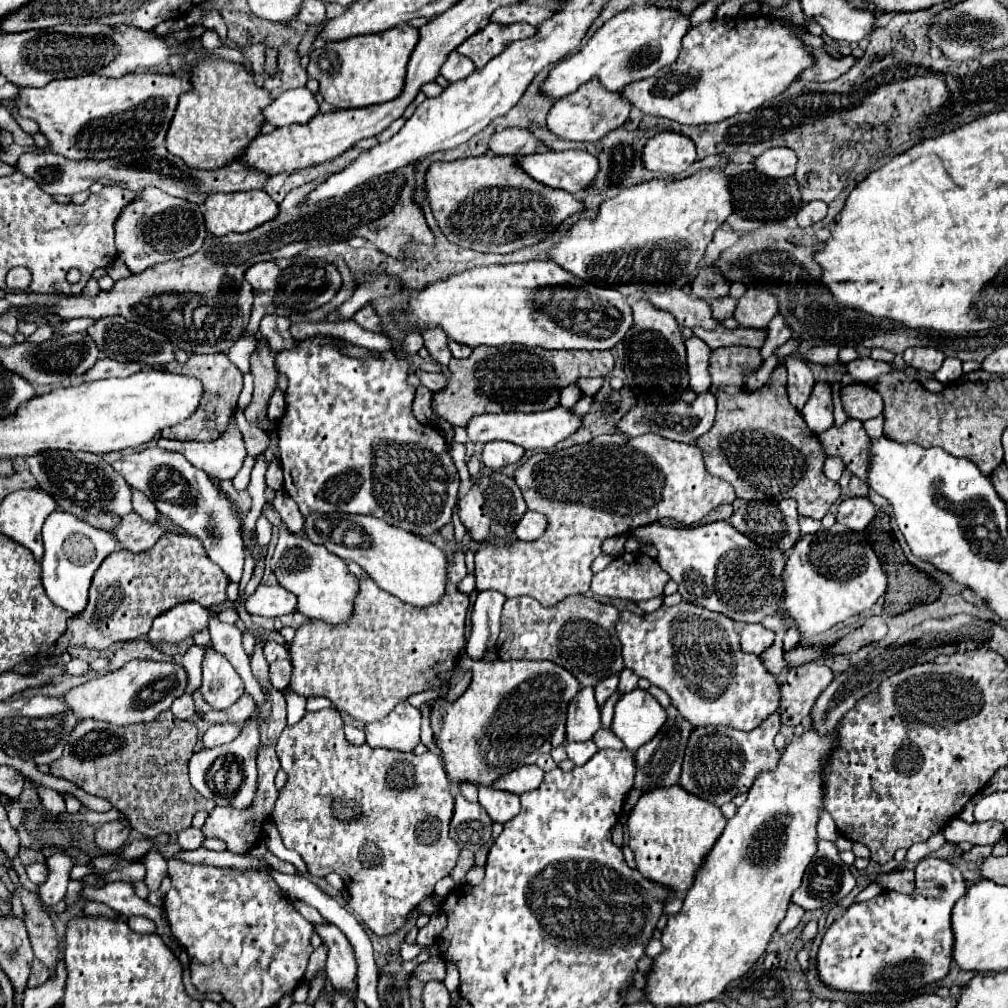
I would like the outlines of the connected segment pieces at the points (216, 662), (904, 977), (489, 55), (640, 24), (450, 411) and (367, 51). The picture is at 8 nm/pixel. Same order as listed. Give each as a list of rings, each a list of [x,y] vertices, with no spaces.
[[[214,648],[206,650],[206,656],[202,662],[200,692],[202,692],[204,700],[214,710],[230,708],[244,692],[244,686],[242,686],[242,680],[238,678],[238,672]]]
[[[924,858],[916,866],[916,888],[914,894],[900,894],[884,890],[876,898],[860,904],[852,904],[842,918],[838,918],[824,934],[818,950],[818,974],[824,984],[850,990],[850,992],[898,992],[918,990],[924,984],[936,982],[950,970],[950,950],[952,950],[952,926],[950,912],[954,904],[966,894],[966,880],[960,870],[946,860]]]
[[[516,22],[508,26],[488,24],[486,28],[470,36],[466,42],[462,42],[458,46],[458,52],[462,56],[468,56],[476,64],[476,68],[482,68],[486,66],[486,62],[498,56],[510,42],[528,38],[530,34],[534,34],[534,26],[526,22]]]
[[[634,4],[628,10],[616,14],[614,18],[610,18],[602,28],[598,28],[594,32],[594,36],[588,40],[586,46],[580,48],[580,52],[576,52],[574,56],[562,60],[558,66],[554,66],[550,70],[548,80],[544,82],[542,90],[550,96],[550,98],[564,98],[568,94],[572,94],[574,90],[578,90],[578,86],[582,86],[584,82],[588,82],[592,76],[598,76],[598,80],[612,92],[622,92],[626,84],[634,82],[634,80],[642,80],[642,78],[650,78],[654,76],[660,68],[670,66],[676,62],[680,50],[682,50],[682,38],[686,36],[686,32],[690,30],[690,16],[680,12],[678,6],[656,6],[656,4]]]
[[[480,346],[472,350],[470,358],[452,358],[450,378],[446,390],[434,394],[432,406],[438,416],[456,426],[466,426],[474,416],[498,414],[510,410],[538,412],[556,408],[560,392],[570,382],[584,376],[608,376],[614,370],[614,356],[610,350],[544,350],[528,346]]]
[[[400,24],[386,32],[354,36],[342,42],[330,42],[310,52],[308,76],[320,82],[324,100],[340,110],[366,108],[398,98],[404,90],[406,66],[418,44],[418,30],[410,24]]]

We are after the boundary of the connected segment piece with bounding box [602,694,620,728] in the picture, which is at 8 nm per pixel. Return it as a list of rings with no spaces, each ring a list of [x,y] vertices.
[[[612,694],[612,696],[606,700],[606,704],[602,706],[602,728],[610,728],[610,724],[612,724],[612,714],[614,714],[614,704],[616,704],[618,698],[620,698],[620,694]]]

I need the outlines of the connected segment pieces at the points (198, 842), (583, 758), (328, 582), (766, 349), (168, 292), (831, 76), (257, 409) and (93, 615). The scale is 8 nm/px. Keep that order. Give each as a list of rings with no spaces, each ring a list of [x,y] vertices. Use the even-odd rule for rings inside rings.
[[[188,828],[188,830],[178,832],[178,844],[180,844],[184,850],[196,850],[196,848],[202,846],[204,840],[206,840],[206,836],[204,836],[202,830],[198,830],[198,828]]]
[[[592,740],[590,742],[578,742],[578,744],[566,744],[564,748],[566,748],[568,758],[576,766],[584,766],[584,762],[588,762],[598,752],[598,746]]]
[[[284,524],[278,526],[278,546],[272,556],[272,570],[286,590],[298,596],[298,612],[312,620],[324,620],[340,624],[350,618],[354,608],[354,596],[358,592],[358,580],[350,574],[344,560],[330,554],[324,546],[312,544],[304,534],[294,534]]]
[[[779,313],[771,320],[767,330],[767,339],[760,350],[763,359],[767,359],[771,356],[774,350],[787,342],[793,334],[792,330],[785,325],[784,318]]]
[[[408,164],[392,174],[374,178],[370,182],[364,182],[362,186],[356,186],[350,194],[328,198],[322,202],[308,202],[308,194],[318,188],[326,178],[318,178],[314,182],[308,182],[300,188],[294,188],[286,194],[286,198],[280,204],[278,218],[246,232],[246,234],[226,234],[222,238],[208,238],[202,248],[192,254],[190,258],[178,260],[178,262],[166,262],[164,266],[154,266],[154,270],[146,270],[142,274],[132,274],[126,280],[118,280],[110,292],[100,292],[96,298],[84,298],[84,296],[70,296],[68,300],[62,300],[58,306],[34,306],[38,310],[56,312],[62,318],[104,318],[104,316],[122,316],[130,322],[138,322],[146,328],[158,330],[164,334],[170,342],[174,342],[176,348],[190,352],[190,354],[214,354],[214,352],[228,352],[236,340],[242,336],[244,328],[248,326],[250,312],[252,312],[252,288],[246,282],[244,274],[246,270],[256,262],[268,262],[278,258],[294,258],[302,250],[322,244],[334,244],[334,242],[348,242],[352,236],[362,236],[368,240],[374,248],[380,252],[396,258],[406,260],[408,250],[414,244],[426,244],[434,246],[434,234],[426,224],[424,212],[420,204],[414,200],[416,194],[416,164]]]
[[[808,48],[808,50],[816,56],[816,64],[810,70],[804,70],[802,80],[810,80],[810,82],[836,80],[838,76],[846,74],[858,62],[854,56],[832,58],[830,54],[824,54],[824,50],[814,50],[814,48]]]
[[[262,346],[254,350],[254,354],[250,356],[250,366],[252,366],[252,374],[254,374],[254,394],[252,400],[246,408],[246,420],[256,426],[258,418],[266,416],[266,404],[272,396],[272,392],[276,390],[276,366],[274,366],[274,356],[270,354],[268,346]]]
[[[166,534],[158,540],[158,544],[154,544],[154,548],[138,554],[130,550],[112,552],[94,574],[94,582],[90,586],[90,606],[80,618],[82,634],[68,634],[66,630],[56,648],[44,656],[42,662],[54,664],[54,652],[66,650],[66,638],[72,646],[104,650],[116,642],[146,636],[156,616],[182,602],[198,602],[204,608],[226,602],[228,584],[230,578],[214,566],[202,542],[188,534]]]

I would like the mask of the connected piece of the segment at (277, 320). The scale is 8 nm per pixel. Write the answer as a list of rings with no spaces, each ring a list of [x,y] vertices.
[[[282,316],[262,318],[260,334],[268,340],[268,344],[270,344],[270,348],[274,352],[288,350],[288,348],[294,348],[298,344],[290,336],[290,318],[282,318]]]

